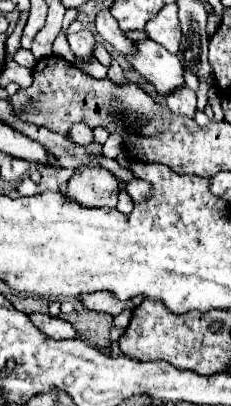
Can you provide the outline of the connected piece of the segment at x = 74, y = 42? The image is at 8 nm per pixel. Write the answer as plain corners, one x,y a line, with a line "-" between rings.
80,30
78,34
68,34
68,42
70,42
70,48
72,48
72,52
76,54
78,60
94,56
96,38
90,30

